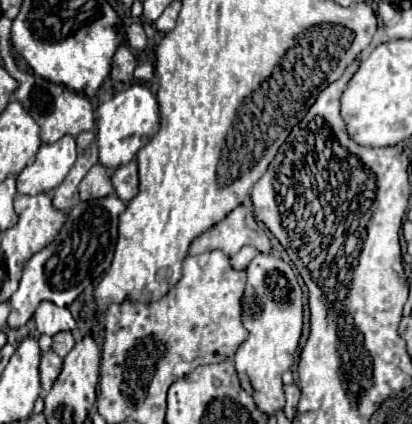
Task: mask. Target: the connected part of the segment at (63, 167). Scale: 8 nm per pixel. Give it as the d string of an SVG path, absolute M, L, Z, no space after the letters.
M72 135L56 143L40 145L36 161L18 175L18 193L36 195L58 187L76 161L76 141Z

